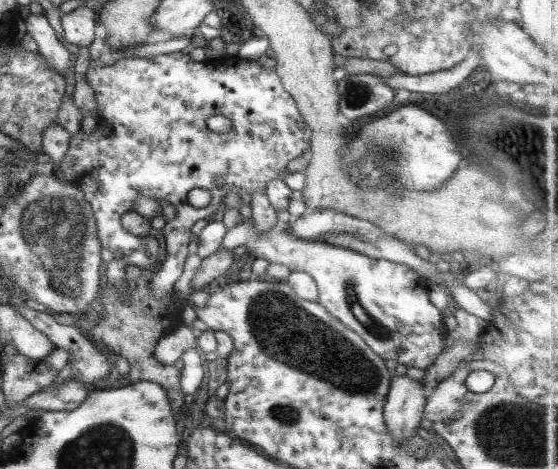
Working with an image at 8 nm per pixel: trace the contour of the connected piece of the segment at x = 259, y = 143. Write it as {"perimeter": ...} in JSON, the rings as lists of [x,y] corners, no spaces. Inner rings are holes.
{"perimeter":[[[172,52],[149,58],[120,58],[113,66],[89,66],[86,79],[94,92],[96,125],[93,132],[85,134],[80,129],[69,139],[69,147],[58,170],[69,184],[76,185],[84,194],[94,216],[95,237],[101,247],[112,252],[115,260],[121,260],[121,254],[127,254],[127,248],[123,250],[124,228],[120,220],[122,214],[132,210],[136,198],[165,200],[175,208],[174,218],[161,223],[166,239],[164,252],[167,254],[159,270],[148,280],[153,298],[166,302],[173,292],[172,286],[183,272],[183,261],[188,254],[189,228],[197,220],[213,218],[226,194],[239,195],[241,190],[250,196],[256,192],[265,194],[270,180],[282,180],[287,176],[287,163],[297,162],[309,149],[307,139],[303,137],[303,126],[306,124],[273,68],[265,68],[256,60],[221,57],[211,62],[193,62],[188,55]],[[214,114],[221,114],[231,122],[227,132],[214,134],[205,125],[205,120]],[[217,176],[225,180],[221,188],[213,183]],[[191,188],[208,190],[210,203],[203,208],[189,205],[186,196]]]}

